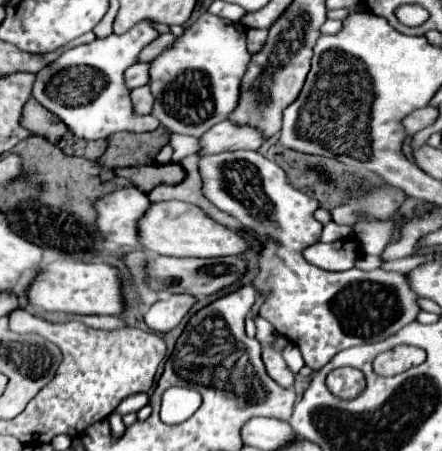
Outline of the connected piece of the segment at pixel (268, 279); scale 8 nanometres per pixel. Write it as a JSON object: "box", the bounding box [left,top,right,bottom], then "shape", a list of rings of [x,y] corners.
{"box":[198,150,420,372],"shape":[[[234,150],[234,152],[202,156],[202,160],[198,162],[198,172],[202,176],[202,194],[216,208],[238,218],[238,222],[242,222],[244,228],[248,228],[258,236],[260,270],[254,278],[254,286],[262,298],[260,316],[266,318],[276,328],[278,334],[282,334],[286,340],[290,340],[300,348],[306,366],[310,366],[314,372],[318,372],[324,364],[328,364],[340,350],[380,342],[386,336],[392,336],[394,332],[404,328],[406,324],[414,322],[420,308],[416,306],[416,296],[408,288],[404,274],[384,270],[364,272],[358,268],[350,268],[344,272],[326,272],[304,260],[302,250],[318,242],[322,232],[322,224],[312,216],[314,210],[318,208],[318,202],[306,196],[304,192],[292,188],[280,166],[266,160],[254,150]]]}

